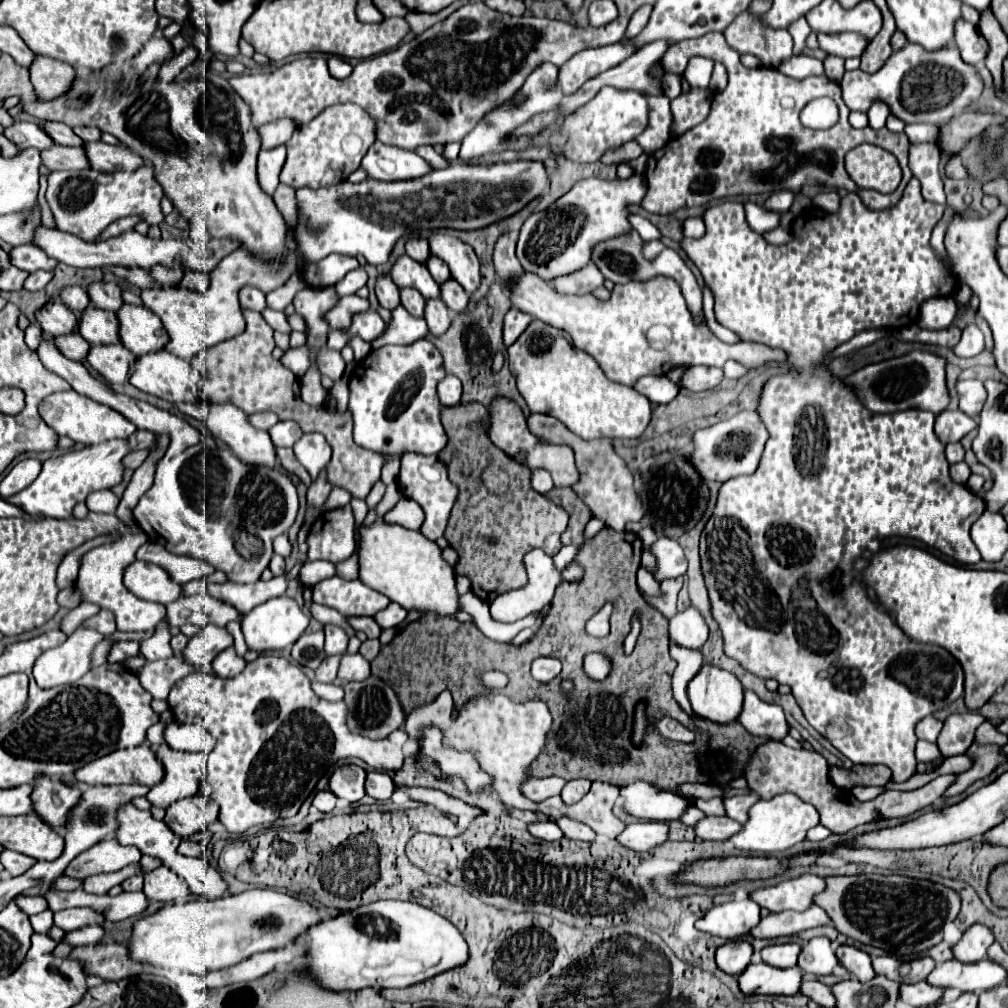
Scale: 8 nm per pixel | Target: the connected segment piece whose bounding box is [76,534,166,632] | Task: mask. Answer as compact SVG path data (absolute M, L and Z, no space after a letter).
M126 534L126 536L120 536L116 542L92 548L88 554L82 556L82 562L80 562L80 574L78 574L76 586L80 588L84 600L94 602L100 608L110 608L114 612L116 628L120 632L148 632L148 630L154 630L158 626L158 622L166 616L164 606L160 606L156 602L146 602L146 600L136 598L122 584L122 572L132 560L136 560L136 550L142 544L144 544L144 536Z

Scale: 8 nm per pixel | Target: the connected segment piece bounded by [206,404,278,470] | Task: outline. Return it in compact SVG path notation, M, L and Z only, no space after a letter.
M212 404L206 424L214 438L226 442L244 464L258 464L274 470L278 468L268 432L250 426L248 414L240 412L240 408L232 404Z

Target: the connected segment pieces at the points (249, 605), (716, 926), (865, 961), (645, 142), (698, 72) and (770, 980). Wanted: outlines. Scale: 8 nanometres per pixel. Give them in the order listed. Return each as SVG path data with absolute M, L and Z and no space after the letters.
M280 576L280 578L272 578L268 582L258 580L256 584L232 584L232 582L210 584L208 592L212 598L234 606L244 616L258 604L262 604L270 598L284 596L286 588L288 588L288 580L284 576Z
M732 900L720 906L714 906L704 918L696 922L696 928L726 940L736 940L748 934L760 922L760 906L746 900Z
M840 946L836 950L836 958L840 964L860 982L868 982L874 978L874 970L870 964L870 956L854 946Z
M644 94L648 100L648 126L640 136L636 136L636 142L644 148L646 154L652 154L660 150L668 138L670 138L670 124L672 124L672 112L670 112L670 100L666 96L650 96Z
M694 56L686 66L688 82L694 82L696 88L708 88L710 78L712 78L712 68L714 68L714 60Z
M764 962L748 964L748 968L738 976L738 986L742 994L762 994L762 996L792 996L800 988L802 972L796 968L770 968Z

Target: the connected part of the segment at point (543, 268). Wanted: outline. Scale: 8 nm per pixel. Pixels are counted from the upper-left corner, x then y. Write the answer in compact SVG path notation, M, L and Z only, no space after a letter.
M640 174L628 180L600 180L584 178L566 194L566 208L546 208L544 212L532 214L518 238L516 256L526 272L538 274L542 280L552 280L576 268L588 264L592 246L600 240L620 236L630 230L628 224L628 204L640 204L646 192L646 180Z

